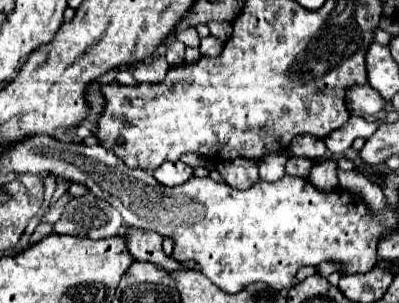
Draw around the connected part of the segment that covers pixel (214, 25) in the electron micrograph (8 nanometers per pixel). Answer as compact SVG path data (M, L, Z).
M211 20L207 26L209 26L211 34L219 40L227 40L231 36L231 22L213 22Z

